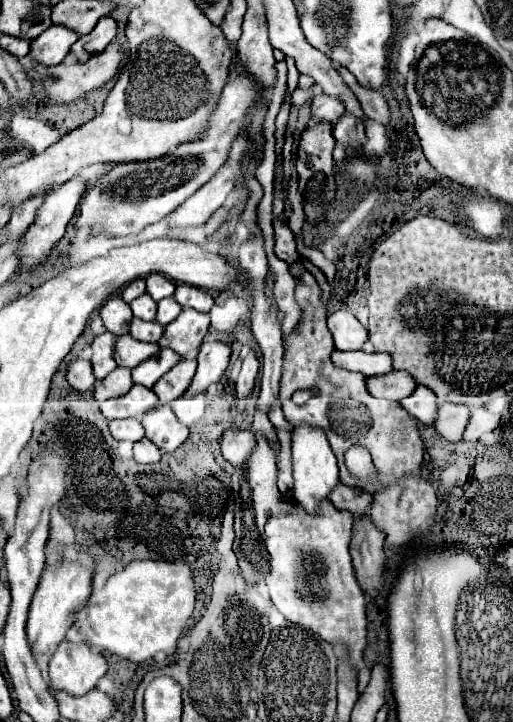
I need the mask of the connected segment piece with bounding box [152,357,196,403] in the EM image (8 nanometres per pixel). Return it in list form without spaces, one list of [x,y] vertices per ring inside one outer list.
[[[182,357],[178,365],[170,369],[170,373],[166,373],[164,377],[160,377],[160,381],[156,381],[152,391],[158,395],[160,403],[170,403],[188,389],[194,373],[196,373],[196,359]]]

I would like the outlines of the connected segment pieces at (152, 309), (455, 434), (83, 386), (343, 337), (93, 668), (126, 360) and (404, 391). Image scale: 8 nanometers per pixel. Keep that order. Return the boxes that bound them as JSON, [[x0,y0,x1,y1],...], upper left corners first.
[[130,293,156,321],[434,403,470,441],[66,359,96,393],[328,311,368,351],[48,641,108,697],[114,335,158,367],[366,371,416,401]]

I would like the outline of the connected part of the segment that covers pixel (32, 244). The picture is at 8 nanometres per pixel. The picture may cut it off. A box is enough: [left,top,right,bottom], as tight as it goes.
[18,177,88,275]

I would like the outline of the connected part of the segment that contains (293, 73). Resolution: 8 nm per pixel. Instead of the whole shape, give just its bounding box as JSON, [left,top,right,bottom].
[285,57,299,94]

